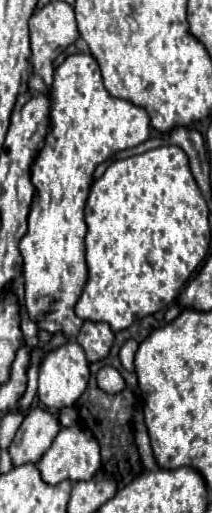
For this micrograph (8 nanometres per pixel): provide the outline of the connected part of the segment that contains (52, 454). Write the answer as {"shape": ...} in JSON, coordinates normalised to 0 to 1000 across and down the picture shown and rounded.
{"shape":[[[292,834],[274,850],[255,854],[245,869],[217,877],[217,885],[179,897],[189,924],[208,940],[226,943],[274,943],[292,936],[415,936],[443,928],[443,920],[472,912],[472,869],[462,858],[434,850],[415,834]]]}

